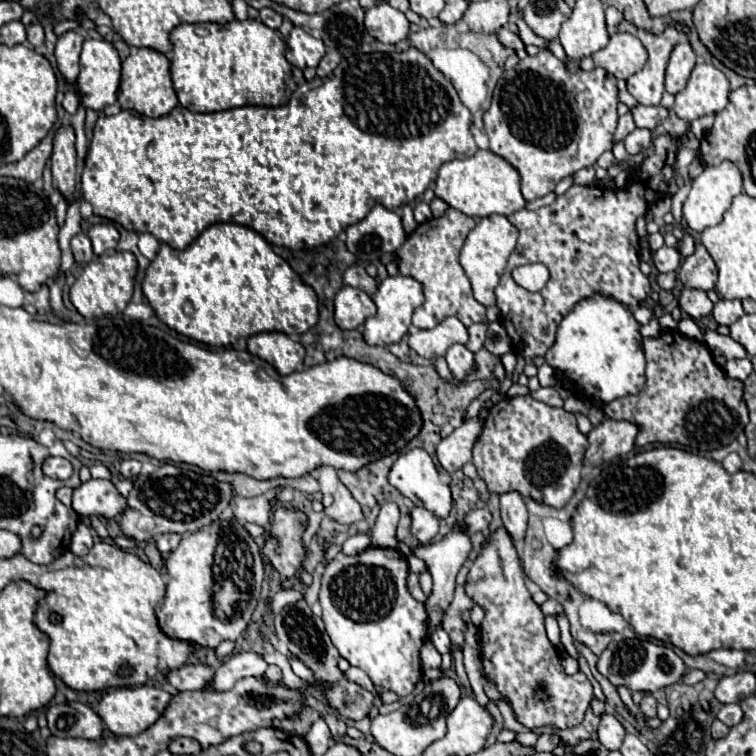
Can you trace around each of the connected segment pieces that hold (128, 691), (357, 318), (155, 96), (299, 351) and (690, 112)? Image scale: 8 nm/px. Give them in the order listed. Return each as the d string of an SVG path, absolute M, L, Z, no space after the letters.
M138 685L138 687L118 687L114 691L108 691L100 701L96 713L104 721L104 725L114 733L114 735L138 735L144 729L148 729L164 711L164 707L170 701L170 693L152 687L152 685Z
M342 287L334 299L334 321L340 329L356 329L376 313L368 293L354 287Z
M130 49L128 59L122 63L122 81L118 87L118 103L122 109L128 111L136 111L144 117L162 117L168 115L176 105L176 93L172 89L172 81L170 81L170 71L168 71L170 63L168 59L152 49Z
M258 333L248 339L248 351L260 359L266 359L280 375L288 375L304 361L304 347L292 341L286 333Z
M698 63L686 83L686 87L676 93L674 111L680 119L692 123L698 117L718 113L728 103L728 79L714 65Z

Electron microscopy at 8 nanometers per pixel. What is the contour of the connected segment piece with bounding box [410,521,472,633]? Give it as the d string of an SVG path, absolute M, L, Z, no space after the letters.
M458 521L448 535L444 535L440 541L436 543L430 543L430 545L420 545L420 547L412 547L410 549L412 555L416 555L418 559L422 559L434 579L434 589L432 589L432 595L428 597L426 601L426 611L428 611L428 633L440 625L442 621L442 615L446 611L446 607L450 605L452 601L452 595L454 595L454 587L456 587L456 575L458 571L462 569L462 565L468 561L468 555L472 551L472 539L470 539L470 533L464 529L464 523Z

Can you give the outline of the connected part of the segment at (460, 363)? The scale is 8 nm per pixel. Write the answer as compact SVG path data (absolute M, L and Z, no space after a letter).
M452 345L446 353L446 361L456 379L464 379L474 369L474 355L464 345Z

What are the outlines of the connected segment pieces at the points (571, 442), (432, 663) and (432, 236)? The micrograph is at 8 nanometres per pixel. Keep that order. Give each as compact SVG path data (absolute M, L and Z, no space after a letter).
M530 395L506 397L488 411L484 429L474 445L472 463L490 493L518 491L524 499L542 499L544 505L562 509L578 489L586 447L588 441L578 431L572 413L550 407Z
M426 641L424 645L422 645L422 665L424 665L424 669L430 669L430 667L440 667L440 663L442 663L442 657L440 657L440 653L434 649L434 645L430 643L430 641Z
M448 209L440 217L420 223L414 229L414 233L408 235L408 239L396 253L388 253L380 259L382 265L396 261L400 275L408 275L408 277L414 277L416 281L420 281L426 299L424 299L424 305L418 307L412 315L414 327L430 329L448 315L458 317L466 327L486 319L486 307L474 299L470 281L458 263L460 249L468 237L468 233L474 229L474 225L476 225L476 221L472 217L468 217L456 209Z

